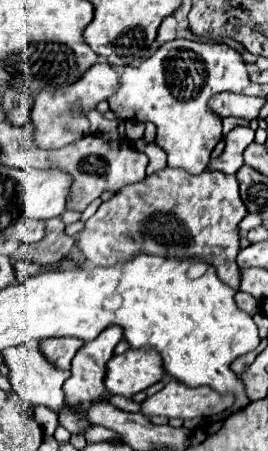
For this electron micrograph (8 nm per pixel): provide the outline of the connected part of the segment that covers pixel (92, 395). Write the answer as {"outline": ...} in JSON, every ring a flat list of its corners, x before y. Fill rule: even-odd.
{"outline":[[108,327,104,329,94,341,88,341,74,357,72,361,72,377,64,383,64,395,66,395,66,409,62,409,60,415,60,425,68,429,72,435,84,435,84,431,90,427,90,421,86,419,86,411,94,401,108,399,110,393,104,387,104,377,106,377,106,363,114,355,114,347,122,339,122,329,120,327]]}

